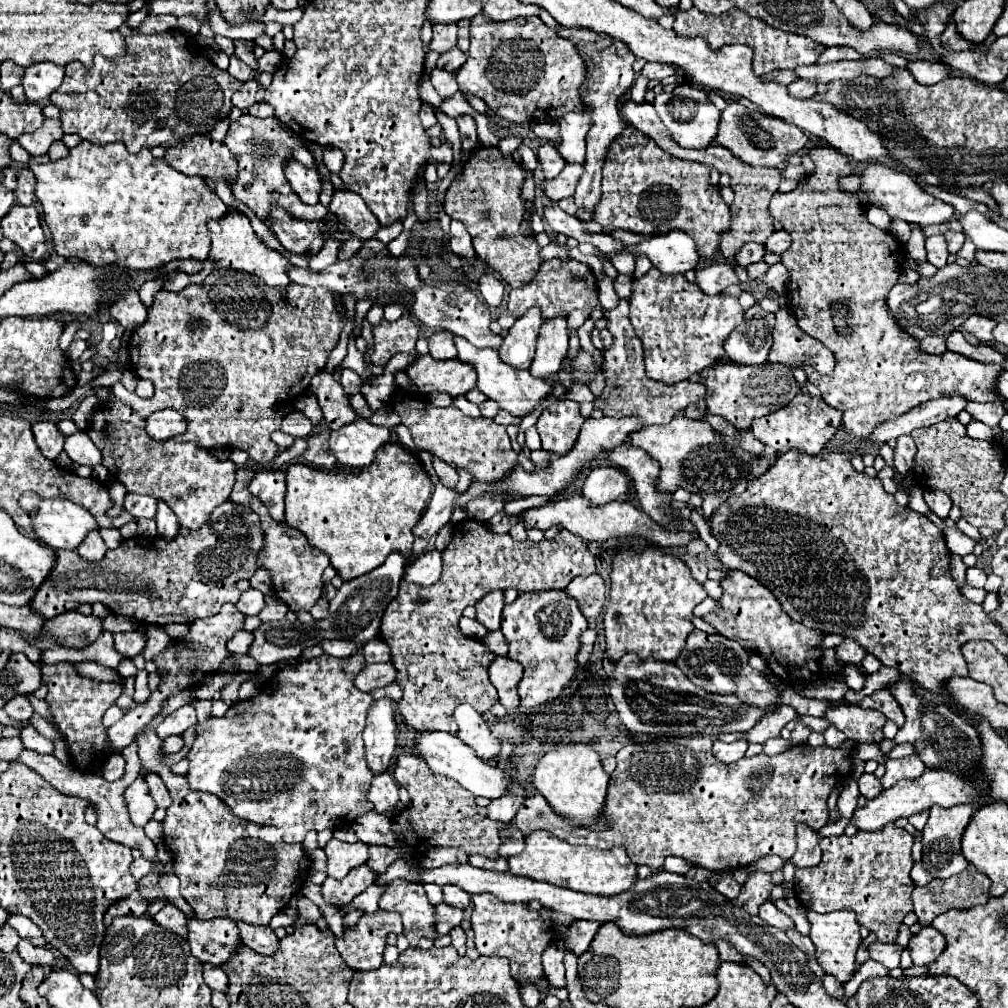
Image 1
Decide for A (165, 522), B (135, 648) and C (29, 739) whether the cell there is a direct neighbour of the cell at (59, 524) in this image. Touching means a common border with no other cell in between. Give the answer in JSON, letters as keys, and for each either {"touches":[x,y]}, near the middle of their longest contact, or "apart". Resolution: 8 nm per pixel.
{"A":"apart","B":"apart","C":"apart"}

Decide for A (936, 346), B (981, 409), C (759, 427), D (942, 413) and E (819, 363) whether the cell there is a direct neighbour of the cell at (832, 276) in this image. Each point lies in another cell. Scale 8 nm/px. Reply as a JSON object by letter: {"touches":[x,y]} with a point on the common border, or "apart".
{"A":{"touches":[929,352]},"B":{"touches":[986,401]},"C":{"touches":[834,408]},"D":{"touches":[911,409]},"E":{"touches":[819,341]}}

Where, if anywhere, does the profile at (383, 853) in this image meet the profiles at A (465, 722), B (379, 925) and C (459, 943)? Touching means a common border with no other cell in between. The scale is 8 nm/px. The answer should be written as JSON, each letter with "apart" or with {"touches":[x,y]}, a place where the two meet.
{"A":"apart","B":"apart","C":"apart"}

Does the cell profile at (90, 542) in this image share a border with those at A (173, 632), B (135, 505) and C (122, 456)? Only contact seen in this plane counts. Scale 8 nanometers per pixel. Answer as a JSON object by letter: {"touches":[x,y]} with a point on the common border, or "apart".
{"A":"apart","B":"apart","C":"apart"}

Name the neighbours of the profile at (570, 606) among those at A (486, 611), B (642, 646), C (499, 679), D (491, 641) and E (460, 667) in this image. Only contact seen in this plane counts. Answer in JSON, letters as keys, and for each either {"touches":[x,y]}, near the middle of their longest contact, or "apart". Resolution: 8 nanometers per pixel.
{"A":{"touches":[500,617]},"B":"apart","C":{"touches":[520,679]},"D":{"touches":[506,640]},"E":{"touches":[542,589]}}

